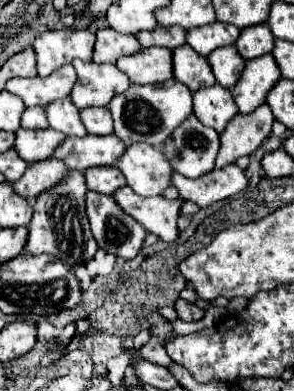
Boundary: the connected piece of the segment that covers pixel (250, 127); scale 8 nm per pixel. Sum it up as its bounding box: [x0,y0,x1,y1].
[216,103,274,169]

